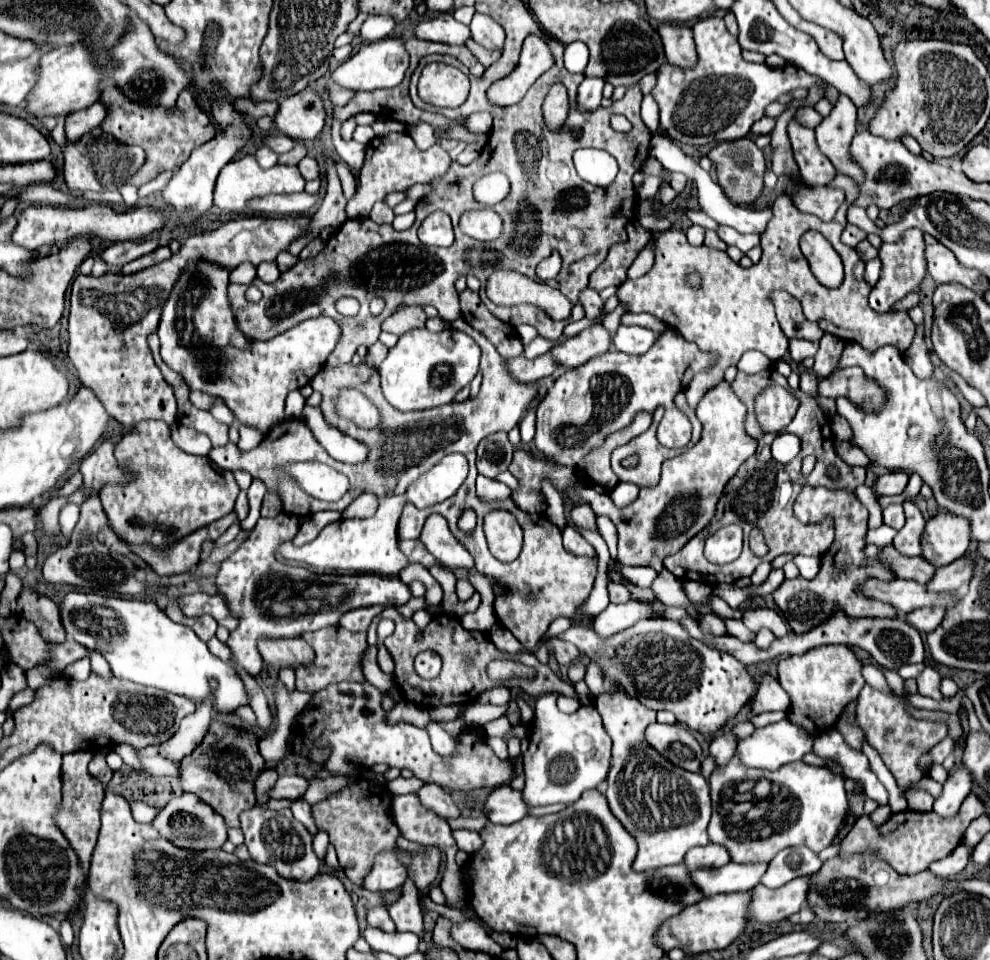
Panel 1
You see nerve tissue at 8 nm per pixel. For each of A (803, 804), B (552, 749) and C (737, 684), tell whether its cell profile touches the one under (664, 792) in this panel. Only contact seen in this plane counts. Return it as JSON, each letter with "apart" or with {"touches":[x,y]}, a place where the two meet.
{"A":{"touches":[711,810]},"B":{"touches":[610,739]},"C":{"touches":[631,695]}}

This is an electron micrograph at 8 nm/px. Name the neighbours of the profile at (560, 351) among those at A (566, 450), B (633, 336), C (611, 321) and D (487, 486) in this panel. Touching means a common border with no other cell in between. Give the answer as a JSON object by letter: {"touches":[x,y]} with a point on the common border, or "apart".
{"A":{"touches":[590,359]},"B":{"touches":[611,340]},"C":{"touches":[606,328]},"D":"apart"}

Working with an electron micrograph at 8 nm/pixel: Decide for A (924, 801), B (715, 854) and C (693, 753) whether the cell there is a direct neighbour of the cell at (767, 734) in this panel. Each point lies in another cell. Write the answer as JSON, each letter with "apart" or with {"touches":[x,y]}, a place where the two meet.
{"A":"apart","B":"apart","C":"apart"}

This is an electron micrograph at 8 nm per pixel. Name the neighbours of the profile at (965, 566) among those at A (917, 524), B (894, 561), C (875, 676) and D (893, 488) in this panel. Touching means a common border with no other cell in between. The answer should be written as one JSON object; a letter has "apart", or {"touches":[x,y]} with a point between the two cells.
{"A":"apart","B":{"touches":[932,576]},"C":"apart","D":"apart"}

